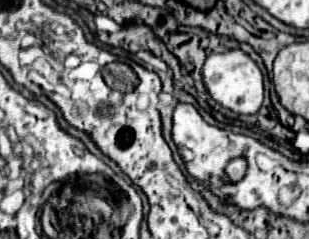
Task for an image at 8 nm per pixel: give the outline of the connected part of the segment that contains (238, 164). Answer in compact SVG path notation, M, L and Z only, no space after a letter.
M235 159L227 165L227 177L231 181L239 181L245 175L245 161L243 159Z

